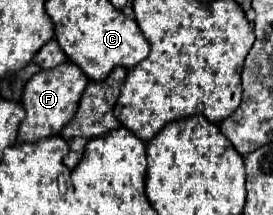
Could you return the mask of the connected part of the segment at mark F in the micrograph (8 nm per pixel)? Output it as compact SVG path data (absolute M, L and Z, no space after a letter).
M65 62L65 64L59 64L57 68L41 70L39 74L35 74L25 84L25 90L23 90L21 104L25 108L25 120L19 126L19 138L23 142L37 142L41 138L59 134L63 124L75 116L79 98L85 90L87 82L89 82L89 78L73 62Z

